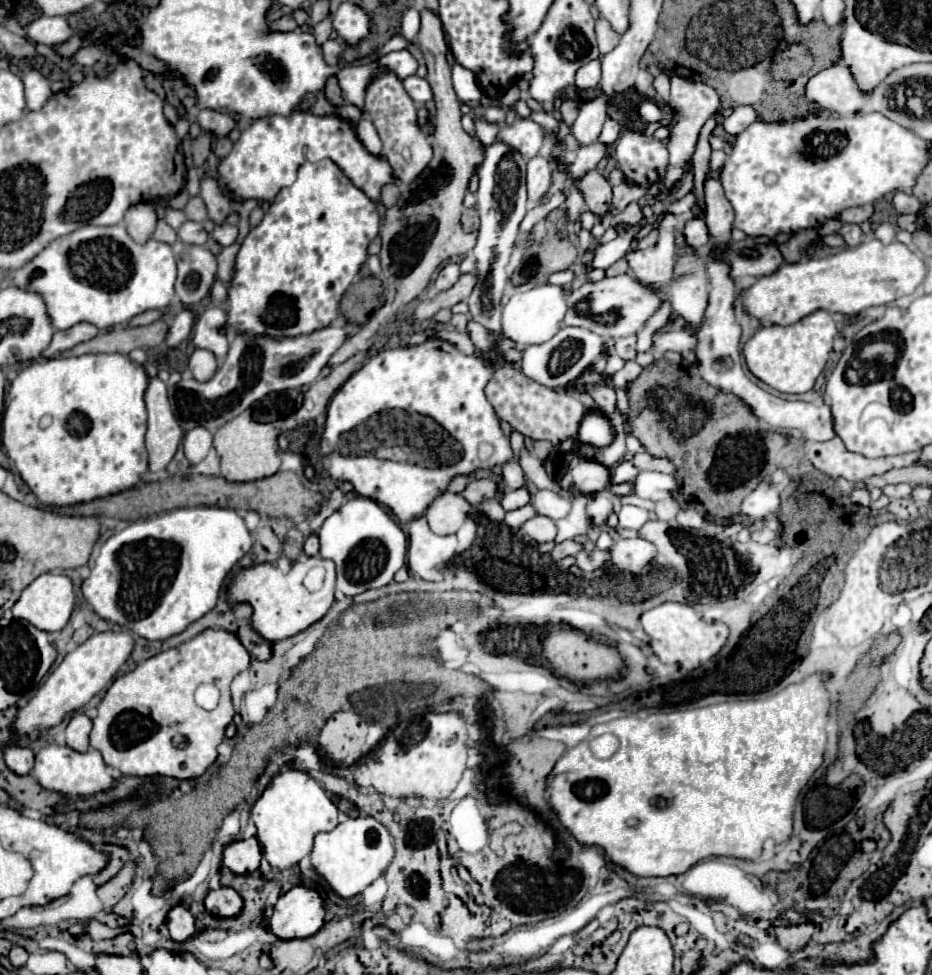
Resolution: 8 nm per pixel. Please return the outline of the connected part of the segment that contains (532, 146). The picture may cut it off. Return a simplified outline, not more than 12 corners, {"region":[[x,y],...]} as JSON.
{"region":[[530,119],[502,127],[496,141],[522,157],[540,153],[542,127]]}

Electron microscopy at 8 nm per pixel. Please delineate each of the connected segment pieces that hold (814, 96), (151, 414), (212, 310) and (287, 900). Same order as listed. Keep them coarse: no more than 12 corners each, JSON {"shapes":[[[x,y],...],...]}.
{"shapes":[[[850,69],[810,77],[806,99],[840,115],[880,109],[888,83],[862,95]],[[150,377],[146,449],[150,471],[164,471],[182,427],[166,383]],[[208,307],[196,321],[192,345],[228,353],[222,307]],[[302,885],[274,905],[270,929],[304,939],[324,923],[322,899]]]}

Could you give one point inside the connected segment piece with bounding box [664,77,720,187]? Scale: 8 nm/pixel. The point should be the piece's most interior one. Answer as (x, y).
(695, 102)

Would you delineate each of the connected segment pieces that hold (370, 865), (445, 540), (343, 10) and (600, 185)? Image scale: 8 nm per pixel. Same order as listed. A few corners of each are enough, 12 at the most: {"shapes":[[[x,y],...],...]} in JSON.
{"shapes":[[[374,817],[314,839],[312,869],[352,899],[390,865],[394,845]],[[426,517],[408,523],[408,567],[440,581],[456,535],[436,535]],[[352,1],[334,13],[334,29],[348,45],[370,33],[368,13]],[[598,171],[582,175],[574,187],[586,207],[602,217],[610,209],[612,185]]]}

